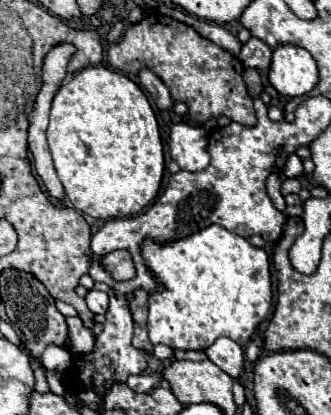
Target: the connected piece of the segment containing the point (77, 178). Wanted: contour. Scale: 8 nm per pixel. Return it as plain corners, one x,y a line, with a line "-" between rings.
87,66
79,70
53,98
47,140
55,170
75,210
93,218
123,218
139,214
157,198
165,170
159,124
147,96
125,74
103,66

